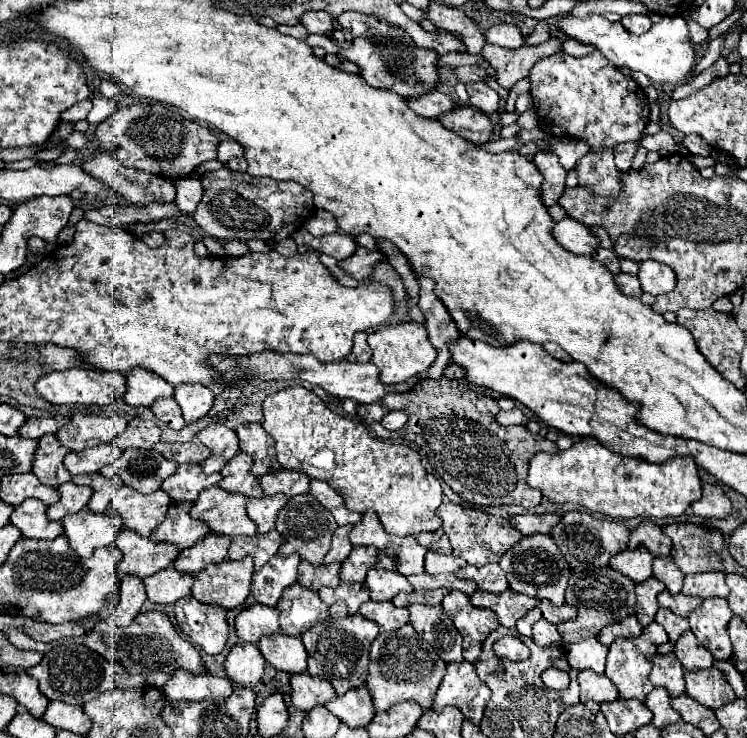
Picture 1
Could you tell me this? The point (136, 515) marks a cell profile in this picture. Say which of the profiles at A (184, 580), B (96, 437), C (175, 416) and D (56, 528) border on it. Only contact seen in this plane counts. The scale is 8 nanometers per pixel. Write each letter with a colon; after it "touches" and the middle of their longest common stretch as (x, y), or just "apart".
A: apart
B: apart
C: apart
D: apart

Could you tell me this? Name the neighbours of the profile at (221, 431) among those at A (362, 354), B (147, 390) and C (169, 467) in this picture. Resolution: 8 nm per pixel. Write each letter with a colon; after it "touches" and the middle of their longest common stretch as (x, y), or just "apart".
A: apart
B: apart
C: apart

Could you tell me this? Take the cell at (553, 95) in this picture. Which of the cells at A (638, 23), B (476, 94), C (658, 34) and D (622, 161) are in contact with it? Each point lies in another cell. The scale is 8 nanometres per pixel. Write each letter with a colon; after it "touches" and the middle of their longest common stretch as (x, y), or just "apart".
A: apart
B: apart
C: touches (607, 59)
D: touches (613, 154)

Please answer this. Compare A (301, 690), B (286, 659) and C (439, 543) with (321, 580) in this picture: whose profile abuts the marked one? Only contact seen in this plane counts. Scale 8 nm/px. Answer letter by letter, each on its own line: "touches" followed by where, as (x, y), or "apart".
A: apart
B: apart
C: apart

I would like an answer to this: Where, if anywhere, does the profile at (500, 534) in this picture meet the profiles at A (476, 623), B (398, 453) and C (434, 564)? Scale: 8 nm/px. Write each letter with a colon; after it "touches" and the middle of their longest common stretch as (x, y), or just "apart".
A: apart
B: touches (438, 515)
C: touches (460, 557)

